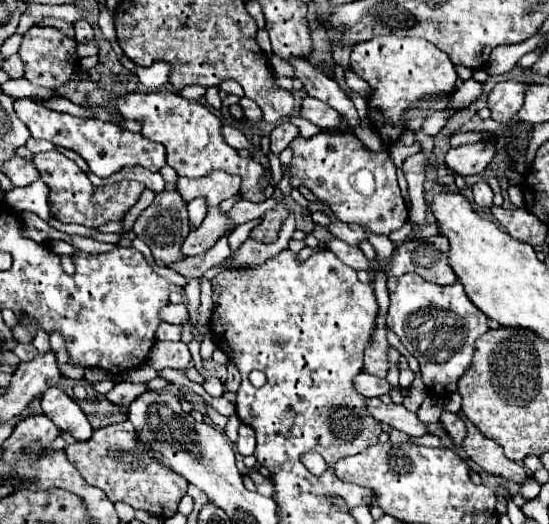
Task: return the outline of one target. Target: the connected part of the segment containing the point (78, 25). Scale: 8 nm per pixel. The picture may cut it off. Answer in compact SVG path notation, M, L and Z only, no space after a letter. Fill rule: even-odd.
M85 20L75 22L75 38L77 38L77 42L81 42L81 44L91 42L93 36L95 36L95 30L91 28L89 22L85 22Z

